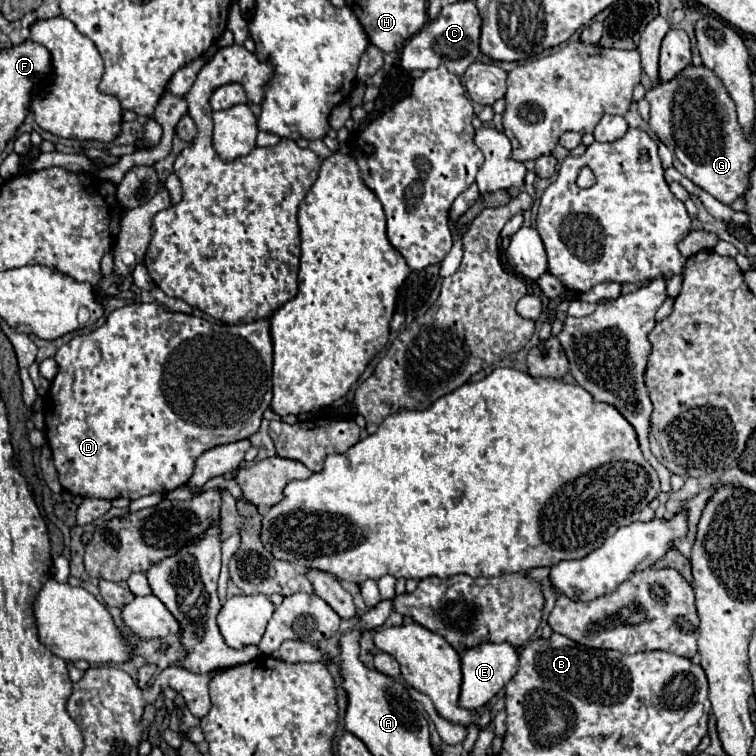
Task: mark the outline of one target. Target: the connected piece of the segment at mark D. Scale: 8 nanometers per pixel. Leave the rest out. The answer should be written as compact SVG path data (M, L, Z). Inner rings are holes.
M157 302L127 304L119 310L115 310L113 314L109 314L109 318L105 320L103 326L63 344L57 350L55 360L59 364L59 370L57 370L55 380L51 382L51 388L49 388L47 400L45 400L45 434L47 434L47 442L51 446L51 452L53 452L53 462L55 462L57 474L59 474L61 488L75 496L83 496L83 498L93 496L93 498L113 500L113 498L125 496L129 500L137 500L147 494L171 492L179 486L185 486L193 474L195 460L203 452L207 452L213 446L237 442L237 440L243 440L243 438L249 438L251 434L255 434L263 420L263 412L271 404L273 342L271 342L269 322L265 322L265 320L231 326L231 324L223 324L223 322L207 322L205 318L197 318L197 316L189 316L189 314L171 312Z

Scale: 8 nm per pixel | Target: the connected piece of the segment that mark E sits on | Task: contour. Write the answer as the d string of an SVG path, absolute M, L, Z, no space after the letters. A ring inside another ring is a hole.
M483 642L475 648L469 648L461 656L461 664L463 664L463 684L461 684L459 706L467 710L475 710L475 708L485 706L515 676L519 668L519 654L507 642L501 642L501 644Z

